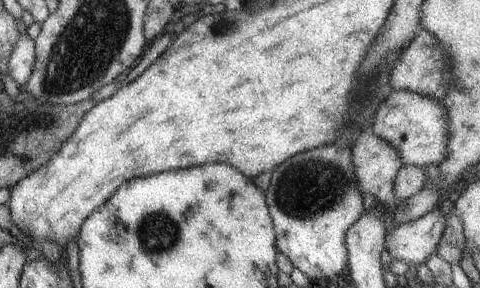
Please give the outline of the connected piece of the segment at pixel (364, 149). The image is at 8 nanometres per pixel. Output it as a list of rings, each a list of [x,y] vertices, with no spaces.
[[[365,126],[362,129],[350,150],[354,174],[356,174],[356,182],[358,182],[358,192],[360,192],[363,197],[366,196],[366,194],[374,195],[377,203],[380,205],[397,208],[399,202],[394,196],[393,180],[396,179],[398,170],[403,166],[398,150],[392,148],[386,140],[374,136],[369,126]]]

